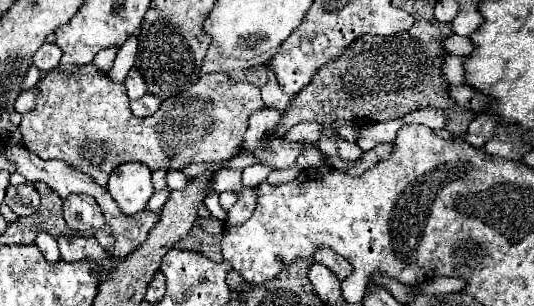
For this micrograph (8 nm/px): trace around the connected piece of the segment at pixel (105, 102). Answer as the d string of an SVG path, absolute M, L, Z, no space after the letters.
M94 64L84 66L74 76L62 74L62 70L48 72L40 82L40 94L36 100L36 108L22 114L20 134L26 150L40 158L56 158L64 160L70 168L86 172L94 182L106 186L110 174L126 162L142 162L152 172L154 170L182 170L188 164L214 164L232 158L244 138L248 128L248 116L254 110L266 108L260 98L260 90L254 84L232 80L226 74L204 74L190 90L180 92L178 96L162 100L158 112L148 118L136 118L130 112L128 96L124 84L112 82L106 72L98 70Z

